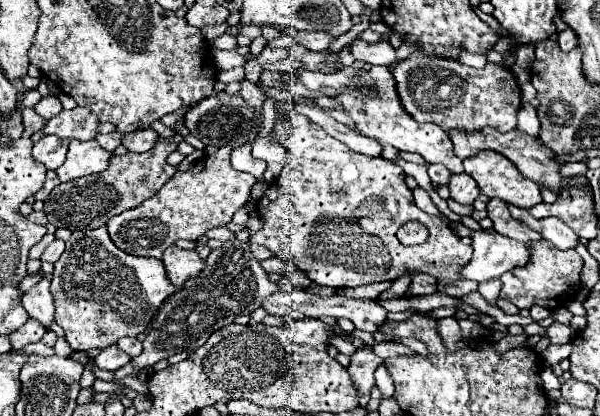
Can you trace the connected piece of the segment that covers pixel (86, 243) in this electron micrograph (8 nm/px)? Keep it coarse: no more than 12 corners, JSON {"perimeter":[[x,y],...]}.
{"perimeter":[[105,226],[55,262],[55,322],[73,350],[145,332],[171,286]]}

